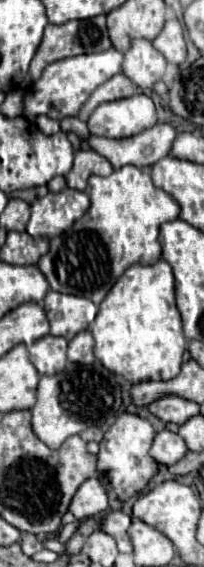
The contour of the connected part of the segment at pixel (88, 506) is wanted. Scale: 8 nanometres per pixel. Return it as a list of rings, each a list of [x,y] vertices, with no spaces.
[[[98,477],[84,481],[70,503],[70,511],[78,521],[100,515],[106,509],[108,509],[108,493]]]

